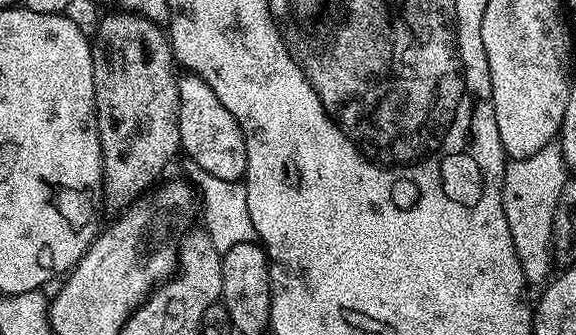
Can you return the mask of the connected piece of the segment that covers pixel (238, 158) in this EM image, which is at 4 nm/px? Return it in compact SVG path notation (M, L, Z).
M186 72L178 79L178 119L180 120L181 153L191 162L195 162L200 169L216 176L219 180L241 182L246 177L248 168L248 148L246 137L240 124L220 104L220 99L212 88L200 76Z

